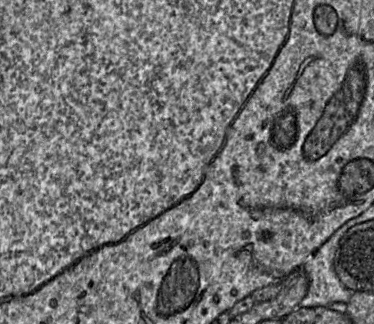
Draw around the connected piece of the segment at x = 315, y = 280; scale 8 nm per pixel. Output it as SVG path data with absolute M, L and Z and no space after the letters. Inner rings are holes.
M347 222L337 229L300 268L307 275L309 286L299 307L327 307L336 302L348 303L356 292L341 283L334 269L335 253L346 229Z

